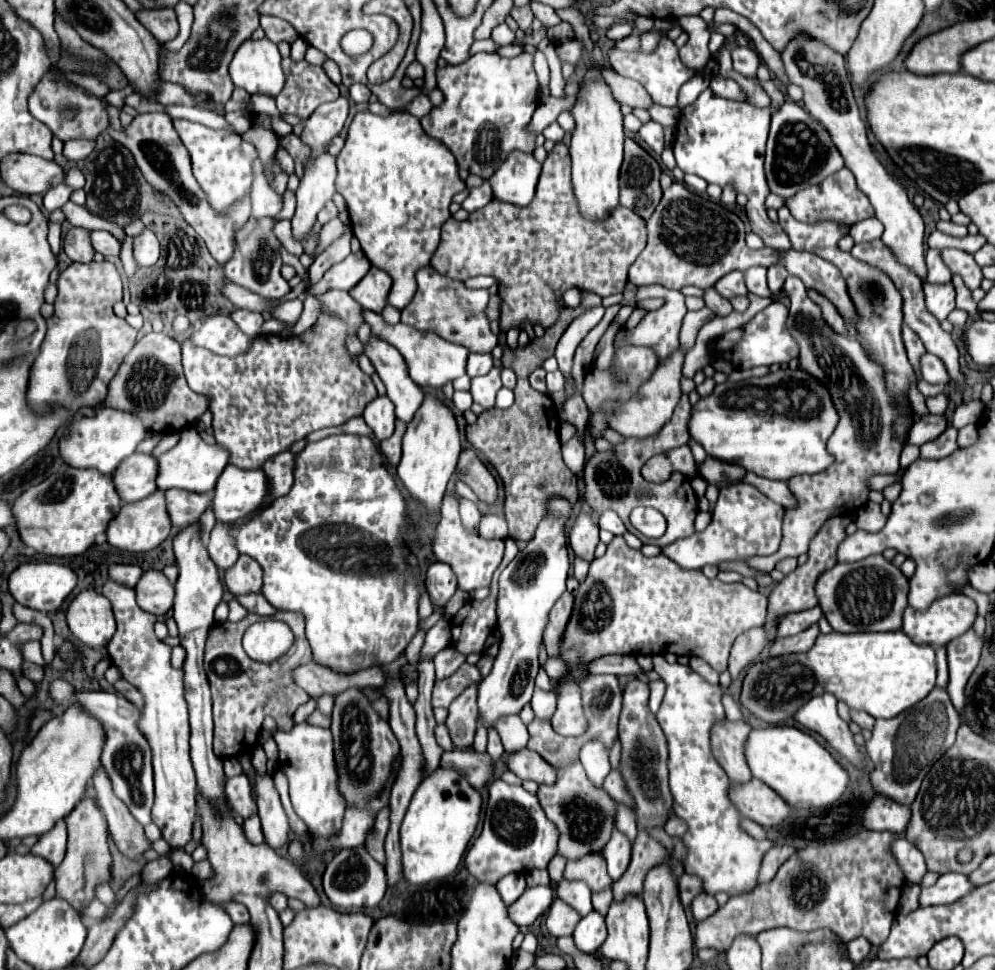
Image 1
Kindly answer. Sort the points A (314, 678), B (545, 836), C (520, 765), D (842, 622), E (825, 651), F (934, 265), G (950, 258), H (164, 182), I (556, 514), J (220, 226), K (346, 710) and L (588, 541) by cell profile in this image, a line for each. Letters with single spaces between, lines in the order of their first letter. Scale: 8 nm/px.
A
B
C
D
E
F
G
H J
I
K
L

